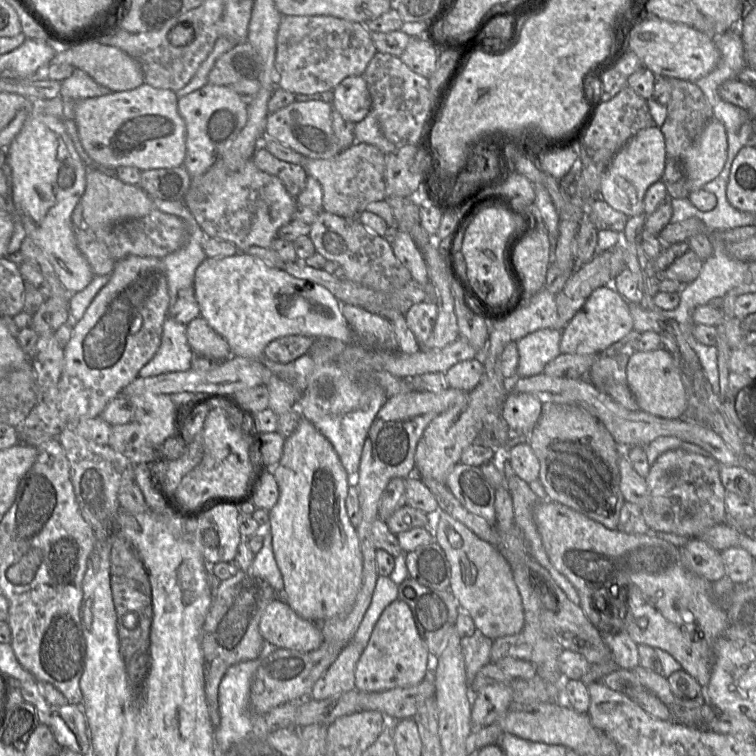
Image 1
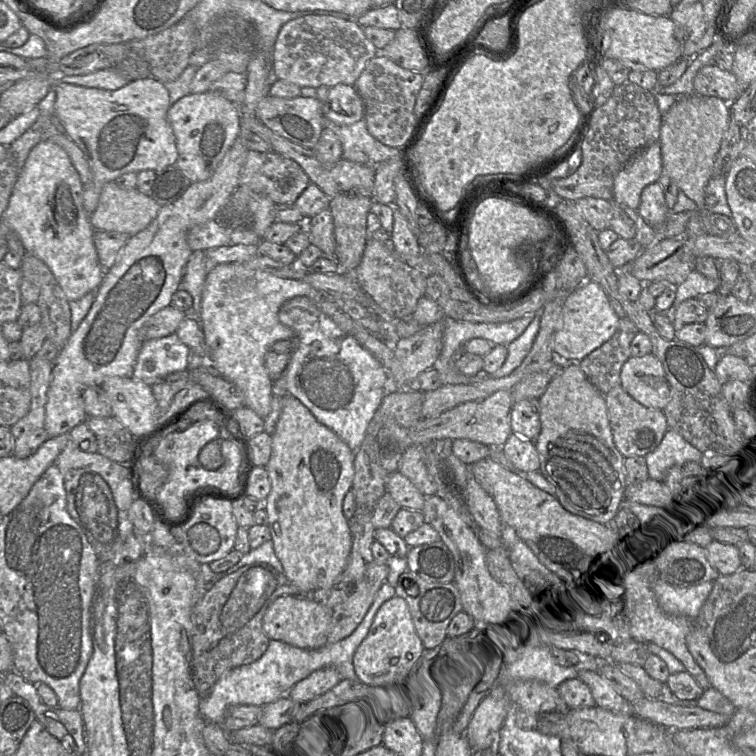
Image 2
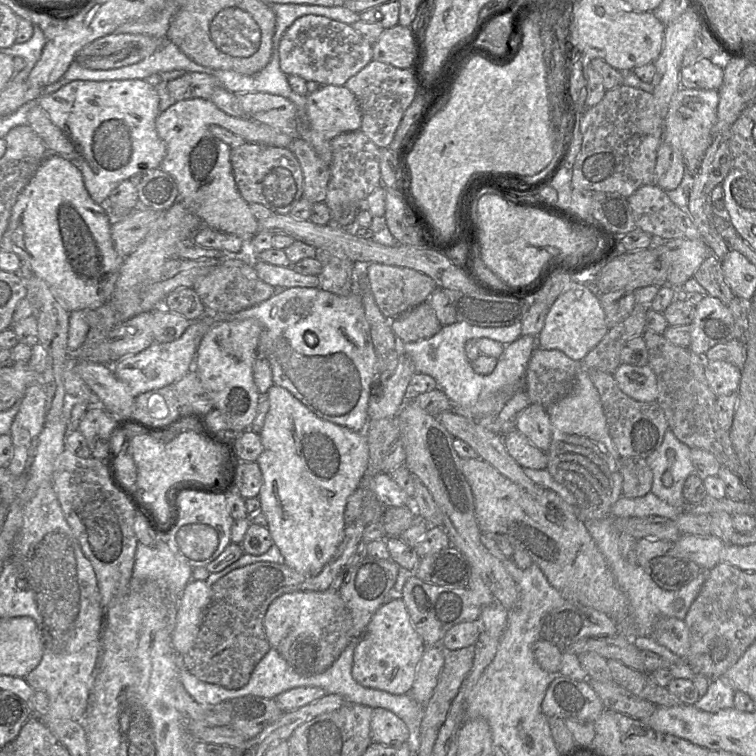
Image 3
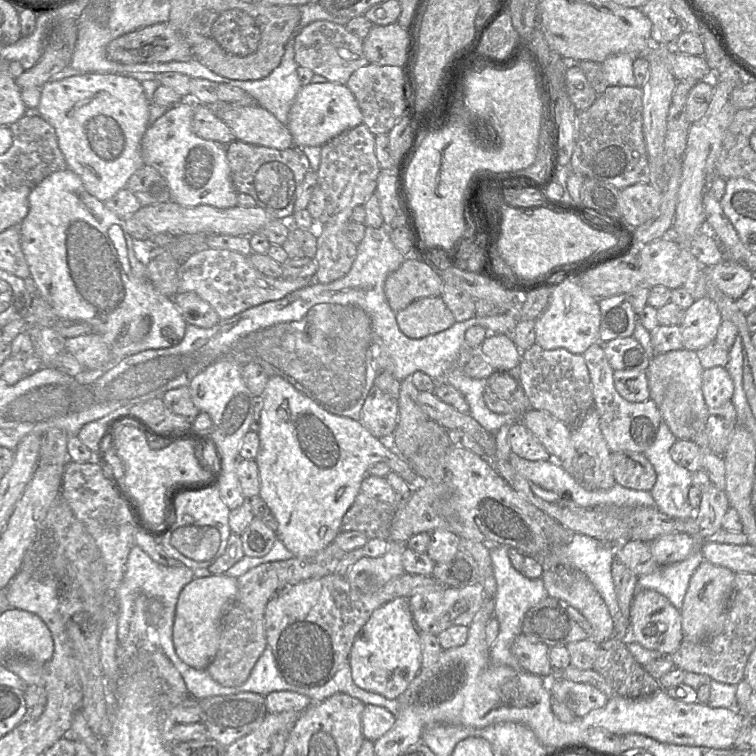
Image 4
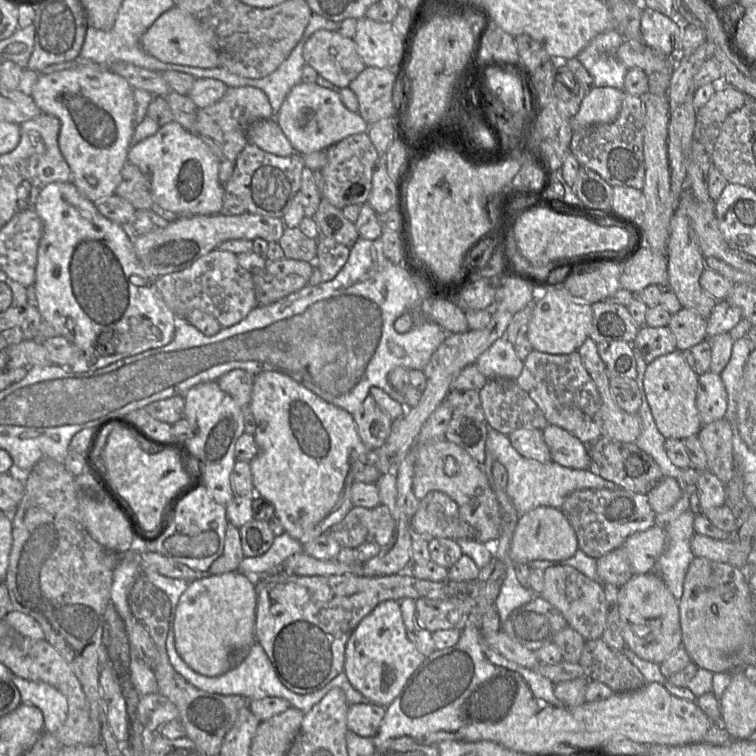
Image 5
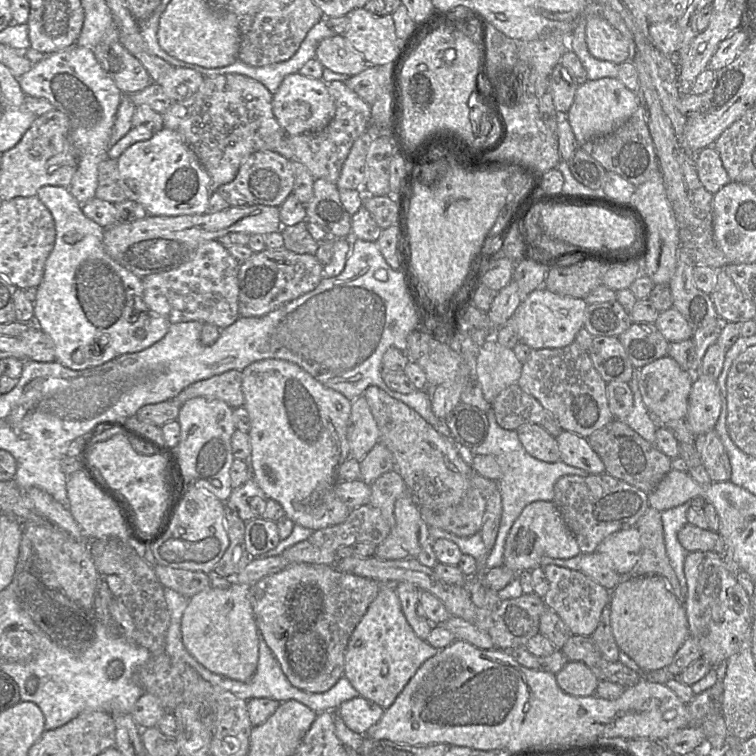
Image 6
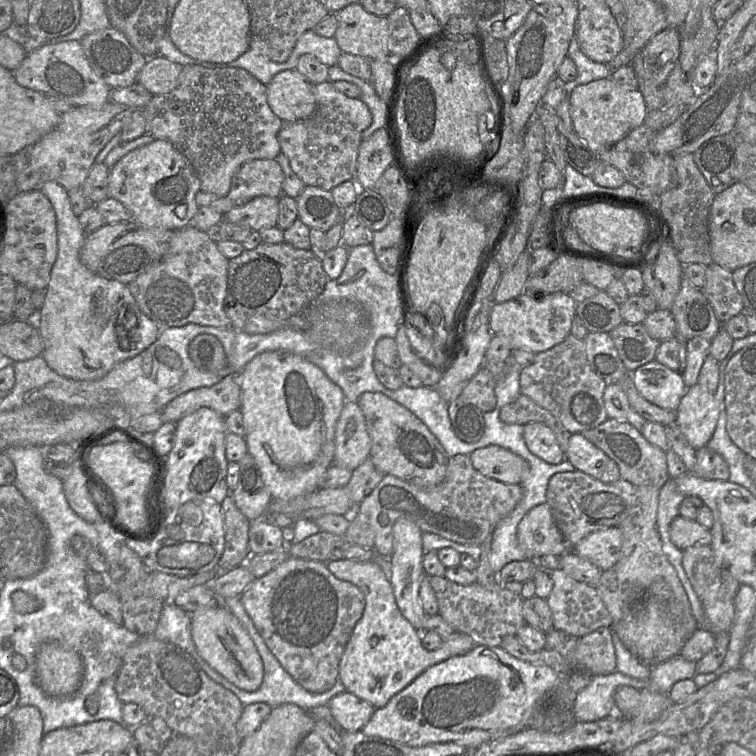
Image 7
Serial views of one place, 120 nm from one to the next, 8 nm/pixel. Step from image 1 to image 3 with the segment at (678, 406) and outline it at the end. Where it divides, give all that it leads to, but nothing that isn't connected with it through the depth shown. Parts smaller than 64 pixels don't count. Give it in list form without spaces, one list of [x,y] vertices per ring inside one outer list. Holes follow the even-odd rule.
[[[621,363],[614,373],[621,391],[639,402],[653,402],[658,398],[656,375],[651,367]]]

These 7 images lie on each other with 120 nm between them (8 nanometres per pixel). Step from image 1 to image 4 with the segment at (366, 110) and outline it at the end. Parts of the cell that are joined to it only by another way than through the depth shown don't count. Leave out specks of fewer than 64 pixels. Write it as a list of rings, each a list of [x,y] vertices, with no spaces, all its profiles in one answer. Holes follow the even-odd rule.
[[[327,81],[324,84],[310,83],[302,86],[288,113],[287,128],[294,145],[320,146],[341,133],[363,124],[363,114],[352,92],[346,85]]]

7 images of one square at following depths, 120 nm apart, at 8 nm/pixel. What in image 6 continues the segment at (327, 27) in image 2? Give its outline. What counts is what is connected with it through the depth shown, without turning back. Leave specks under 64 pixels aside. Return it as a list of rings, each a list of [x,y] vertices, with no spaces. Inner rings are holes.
[[[335,34],[323,39],[317,46],[315,57],[325,68],[335,73],[354,76],[369,65],[351,49],[343,35]]]

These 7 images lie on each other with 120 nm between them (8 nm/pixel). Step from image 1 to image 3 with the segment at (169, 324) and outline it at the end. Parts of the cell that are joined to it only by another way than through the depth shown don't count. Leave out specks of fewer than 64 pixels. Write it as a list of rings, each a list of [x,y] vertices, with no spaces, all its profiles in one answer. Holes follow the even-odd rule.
[[[205,314],[200,320],[191,322],[187,330],[177,340],[153,343],[137,354],[116,361],[112,364],[113,372],[119,380],[128,385],[135,396],[172,385],[189,372],[190,364],[196,356],[203,335],[216,319]]]

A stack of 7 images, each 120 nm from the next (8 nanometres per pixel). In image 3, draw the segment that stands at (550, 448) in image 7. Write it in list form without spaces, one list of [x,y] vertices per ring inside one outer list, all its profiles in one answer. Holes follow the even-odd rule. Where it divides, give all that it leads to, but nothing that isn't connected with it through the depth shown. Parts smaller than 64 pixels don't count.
[[[514,428],[502,436],[507,452],[521,467],[546,469],[546,453],[534,446],[525,435]]]

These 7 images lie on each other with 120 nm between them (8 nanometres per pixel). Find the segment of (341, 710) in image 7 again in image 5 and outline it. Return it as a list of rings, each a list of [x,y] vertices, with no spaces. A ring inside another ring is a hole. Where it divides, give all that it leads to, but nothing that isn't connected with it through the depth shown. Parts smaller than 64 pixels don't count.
[[[374,703],[351,704],[347,713],[347,726],[362,737],[373,738],[386,714],[386,707]]]

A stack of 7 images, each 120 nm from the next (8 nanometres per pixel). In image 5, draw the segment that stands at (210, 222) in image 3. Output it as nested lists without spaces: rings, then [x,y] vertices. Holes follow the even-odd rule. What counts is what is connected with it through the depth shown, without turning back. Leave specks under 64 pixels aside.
[[[274,117],[252,123],[246,136],[248,143],[277,156],[289,156],[295,152]],[[172,120],[155,134],[131,145],[127,160],[145,174],[151,185],[155,208],[166,215],[211,215],[222,212],[224,184],[218,178],[218,161],[194,133]]]

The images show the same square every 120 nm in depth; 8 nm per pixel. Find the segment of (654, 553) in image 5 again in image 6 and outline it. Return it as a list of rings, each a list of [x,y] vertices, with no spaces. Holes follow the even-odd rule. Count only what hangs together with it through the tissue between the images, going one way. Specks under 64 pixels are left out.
[[[631,527],[610,534],[597,546],[595,552],[607,555],[613,569],[622,577],[628,576],[640,558],[641,541],[637,528]]]

